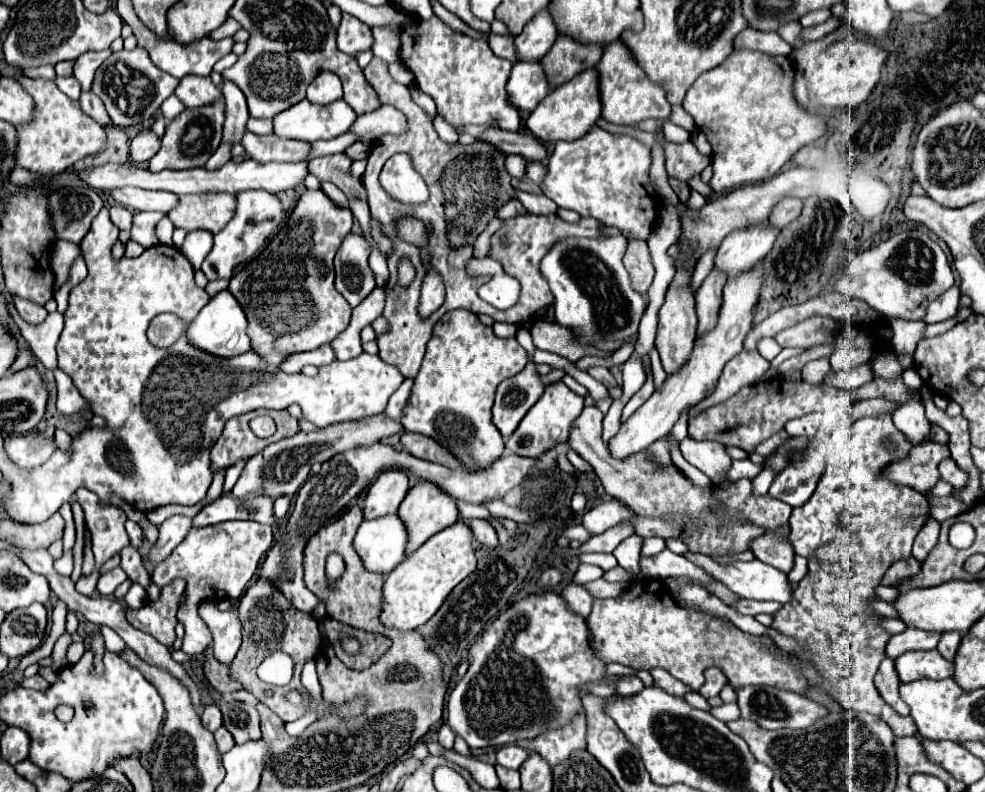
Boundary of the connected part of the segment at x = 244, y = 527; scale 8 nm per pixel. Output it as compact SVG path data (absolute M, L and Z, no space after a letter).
M228 521L222 525L212 525L204 529L192 529L188 537L152 571L152 581L164 587L172 579L186 579L186 603L178 611L178 621L182 621L186 633L182 641L182 651L186 655L202 653L210 643L212 635L204 621L198 617L200 601L234 599L238 601L252 581L260 559L272 547L272 529L256 521Z

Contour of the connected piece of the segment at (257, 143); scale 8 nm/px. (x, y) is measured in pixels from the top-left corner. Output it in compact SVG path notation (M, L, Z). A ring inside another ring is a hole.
M250 131L242 137L242 147L250 155L250 159L256 159L258 163L268 161L306 161L308 153L312 149L310 143L304 141L290 141L290 139L278 139L276 135L254 135Z

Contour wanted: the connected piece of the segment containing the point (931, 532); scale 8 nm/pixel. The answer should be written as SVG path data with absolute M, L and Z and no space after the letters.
M930 517L926 523L924 523L924 529L920 529L920 533L916 535L916 541L914 541L914 549L912 549L912 555L918 559L918 561L924 561L930 553L930 549L938 543L938 533L940 533L940 523Z

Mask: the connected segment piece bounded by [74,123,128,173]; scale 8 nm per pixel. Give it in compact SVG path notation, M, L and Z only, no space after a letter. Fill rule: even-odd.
M112 123L104 125L106 137L108 137L108 149L104 153L96 153L92 157L84 157L74 165L74 173L80 173L82 169L90 165L102 165L102 163L125 164L128 161L128 133Z

